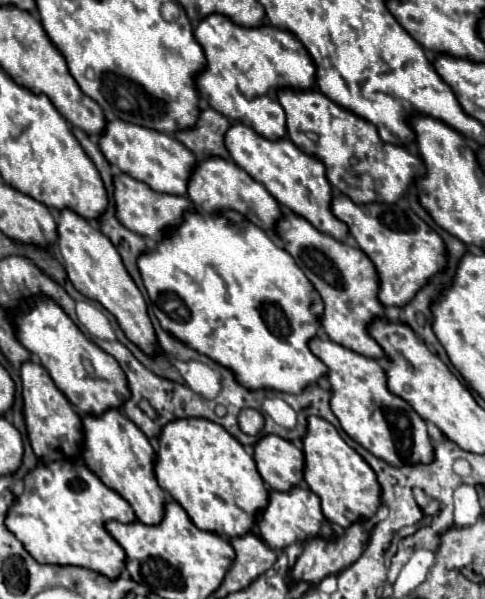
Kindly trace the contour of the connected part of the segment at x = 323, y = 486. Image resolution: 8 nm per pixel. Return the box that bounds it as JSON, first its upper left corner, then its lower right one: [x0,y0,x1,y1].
[302,416,382,528]

